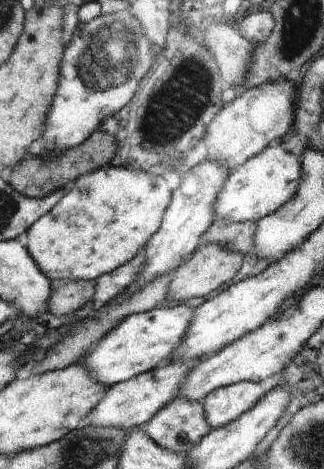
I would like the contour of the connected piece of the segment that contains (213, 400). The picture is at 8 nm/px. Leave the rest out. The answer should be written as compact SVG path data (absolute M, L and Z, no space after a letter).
M238 382L207 394L202 402L211 429L227 426L250 410L268 392L268 382Z

